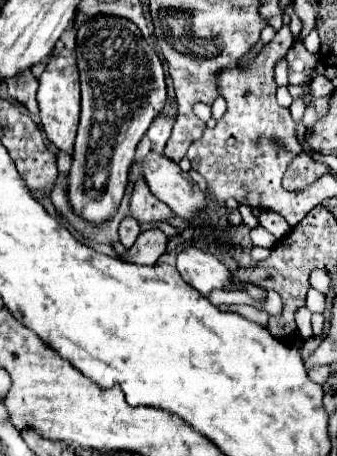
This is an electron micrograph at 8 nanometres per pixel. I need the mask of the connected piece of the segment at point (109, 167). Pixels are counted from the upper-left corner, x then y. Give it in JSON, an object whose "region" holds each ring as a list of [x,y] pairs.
{"region":[[[97,16],[85,22],[75,52],[81,74],[81,122],[69,172],[69,200],[79,216],[101,224],[115,216],[135,148],[165,106],[165,72],[157,52],[125,18]]]}

